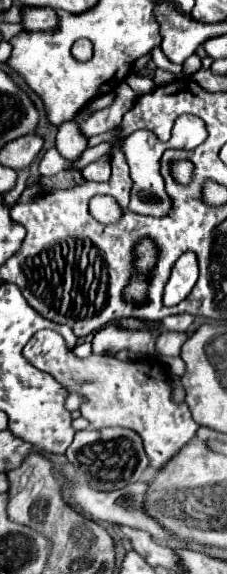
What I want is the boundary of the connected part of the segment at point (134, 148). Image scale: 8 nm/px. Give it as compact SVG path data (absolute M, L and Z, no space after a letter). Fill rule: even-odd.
M136 131L130 137L126 137L124 155L130 165L130 177L134 181L130 205L128 205L130 211L140 213L140 215L150 215L150 217L166 217L170 213L172 199L166 193L164 179L160 175L160 159L166 149L168 149L168 143L158 141L158 137L154 137L154 133L150 133L150 131Z

